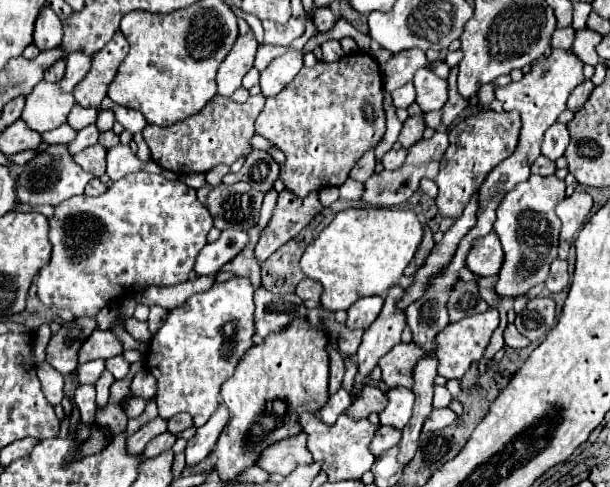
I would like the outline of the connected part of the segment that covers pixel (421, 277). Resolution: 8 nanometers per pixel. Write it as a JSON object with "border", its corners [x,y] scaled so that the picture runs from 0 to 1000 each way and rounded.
{"border":[[[784,398],[774,402],[774,411],[770,411],[770,419],[764,423],[757,448],[751,448],[751,452],[744,456],[744,464],[728,480],[728,493],[711,505],[711,513],[708,513],[705,526],[698,530],[695,546],[682,559],[682,579],[666,595],[666,604],[662,604],[659,620],[656,620],[656,632],[666,632],[666,628],[675,624],[679,616],[685,616],[685,612],[695,604],[695,591],[698,591],[698,583],[702,583],[702,571],[711,567],[718,554],[725,554],[725,550],[738,538],[738,530],[741,530],[744,517],[748,517],[748,505],[751,505],[754,489],[780,460],[780,431],[784,431]]]}

